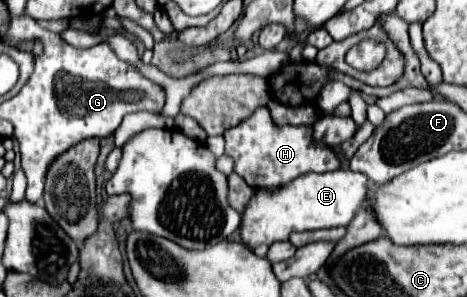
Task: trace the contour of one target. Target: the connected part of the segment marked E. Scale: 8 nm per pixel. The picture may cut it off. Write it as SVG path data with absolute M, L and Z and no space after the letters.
M335 170L325 174L309 172L293 182L281 186L277 192L257 192L249 200L241 220L241 238L249 248L259 244L271 246L273 242L287 240L291 232L303 230L325 230L337 226L349 226L357 210L365 202L369 190L369 180L365 174L353 170Z

